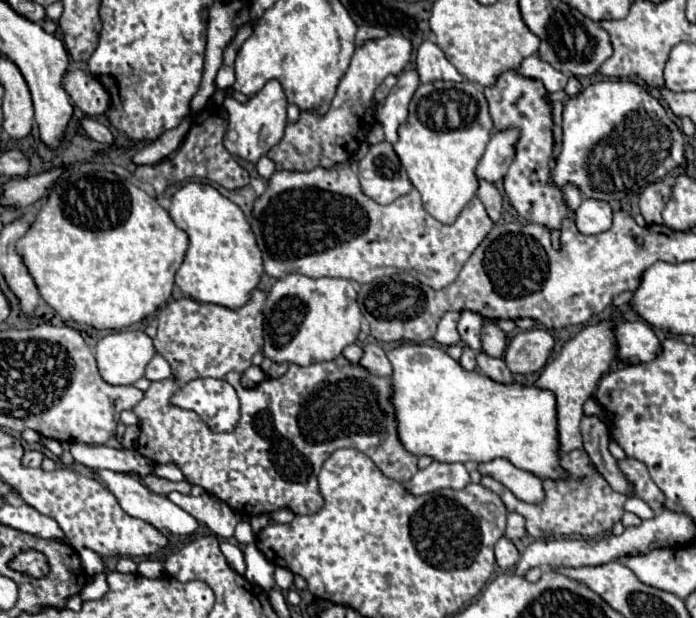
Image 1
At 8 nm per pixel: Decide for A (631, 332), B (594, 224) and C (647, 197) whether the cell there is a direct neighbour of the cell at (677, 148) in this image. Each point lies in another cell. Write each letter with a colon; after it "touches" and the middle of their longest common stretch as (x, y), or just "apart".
A: apart
B: touches (598, 199)
C: touches (649, 184)

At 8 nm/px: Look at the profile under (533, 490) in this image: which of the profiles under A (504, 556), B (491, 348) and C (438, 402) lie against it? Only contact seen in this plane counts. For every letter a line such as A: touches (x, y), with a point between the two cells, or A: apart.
A: apart
B: apart
C: touches (514, 465)

